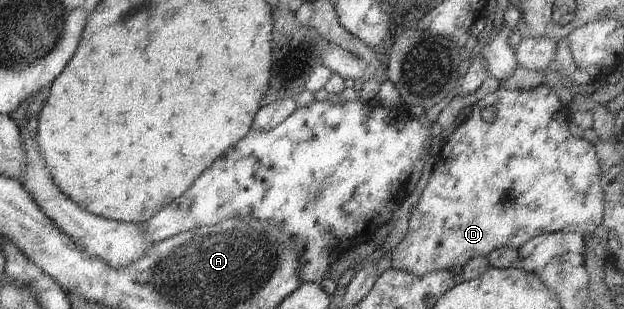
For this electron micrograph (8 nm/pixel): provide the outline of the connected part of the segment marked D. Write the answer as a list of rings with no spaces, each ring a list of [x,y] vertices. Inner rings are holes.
[[[526,84],[511,90],[500,88],[495,93],[489,93],[489,95],[477,100],[471,117],[456,127],[453,133],[447,137],[447,141],[441,149],[439,163],[433,165],[431,176],[423,182],[425,183],[425,191],[423,191],[421,199],[417,201],[417,209],[409,219],[409,231],[407,231],[403,241],[389,250],[392,255],[391,258],[389,257],[392,260],[391,268],[401,269],[421,277],[433,271],[451,269],[453,265],[463,268],[467,261],[478,256],[487,256],[495,249],[513,247],[513,249],[519,250],[527,244],[527,241],[545,233],[573,232],[581,233],[583,236],[593,233],[599,225],[603,224],[605,210],[605,195],[600,183],[601,165],[599,165],[599,159],[595,153],[595,146],[583,138],[571,135],[568,127],[570,113],[568,106],[564,106],[560,102],[555,89],[551,89],[547,84],[539,85],[535,89],[529,88]]]

